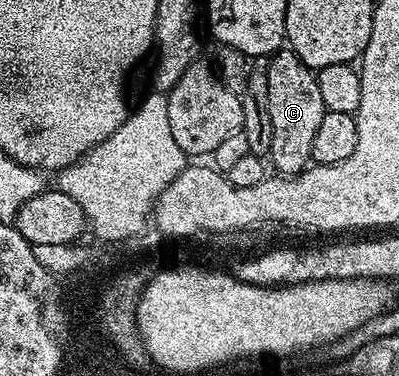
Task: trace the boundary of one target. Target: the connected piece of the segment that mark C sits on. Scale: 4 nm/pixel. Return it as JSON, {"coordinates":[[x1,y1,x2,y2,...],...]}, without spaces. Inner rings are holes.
{"coordinates":[[281,49,267,60,268,92,270,93,270,163,277,167,281,176,299,175,312,163,312,146,318,125,322,125,325,109,322,105,322,93,318,90,316,71,305,65,290,49]]}

